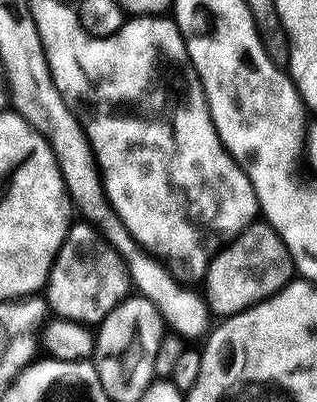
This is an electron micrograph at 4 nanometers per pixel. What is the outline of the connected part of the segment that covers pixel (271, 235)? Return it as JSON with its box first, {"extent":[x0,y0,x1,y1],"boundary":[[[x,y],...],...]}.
{"extent":[203,219,294,319],"boundary":[[[257,219],[210,257],[203,282],[205,304],[214,318],[224,319],[275,295],[294,277],[293,260],[283,239],[265,220]]]}

